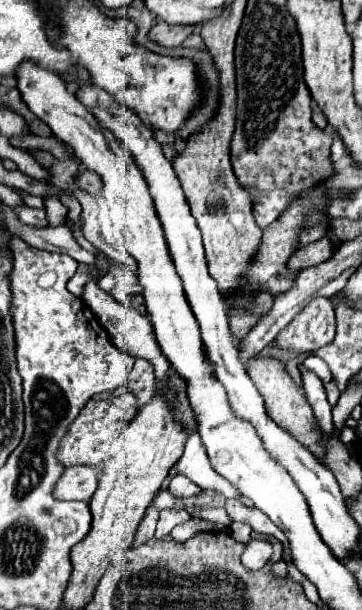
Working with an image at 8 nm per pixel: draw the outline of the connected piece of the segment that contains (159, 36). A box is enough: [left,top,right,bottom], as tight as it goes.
[149,21,193,47]

